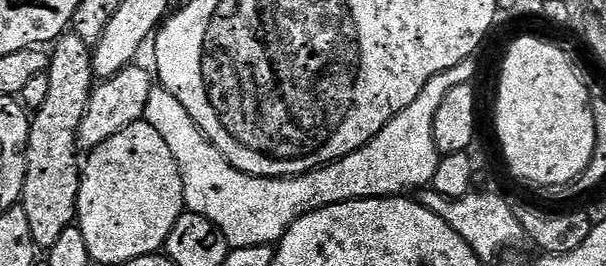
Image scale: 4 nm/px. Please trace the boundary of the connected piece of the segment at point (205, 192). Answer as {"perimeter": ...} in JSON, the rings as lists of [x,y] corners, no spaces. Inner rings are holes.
{"perimeter":[[[472,60],[461,61],[455,67],[427,79],[427,87],[419,91],[419,99],[411,103],[395,119],[391,119],[363,147],[359,147],[351,155],[347,155],[338,161],[332,161],[329,165],[323,165],[320,169],[310,169],[307,173],[300,173],[297,177],[252,177],[235,167],[212,143],[203,135],[203,131],[187,115],[187,107],[171,95],[171,91],[155,87],[147,99],[144,120],[159,135],[163,135],[163,143],[171,147],[171,155],[175,155],[175,163],[181,172],[183,179],[183,195],[185,196],[185,207],[188,212],[198,213],[207,218],[225,236],[227,243],[234,249],[259,247],[260,245],[276,246],[281,236],[298,221],[303,215],[307,215],[316,209],[322,209],[328,205],[338,205],[344,201],[358,201],[368,197],[392,197],[394,195],[405,195],[414,189],[420,191],[432,186],[435,179],[435,167],[439,167],[442,154],[438,153],[433,142],[433,120],[435,111],[439,111],[439,103],[443,103],[443,95],[451,91],[451,87],[468,85],[474,79]]]}

